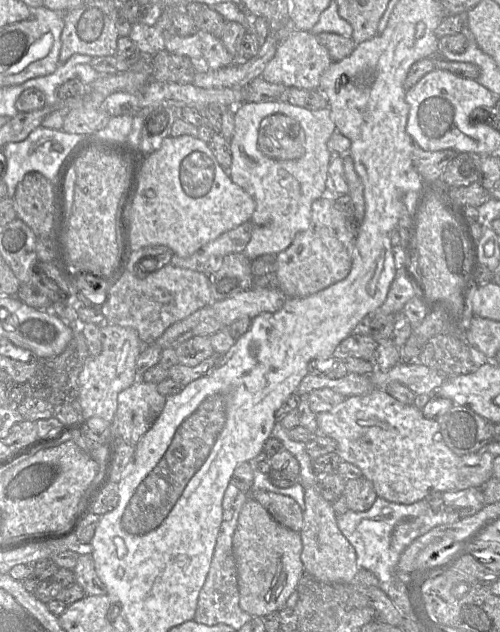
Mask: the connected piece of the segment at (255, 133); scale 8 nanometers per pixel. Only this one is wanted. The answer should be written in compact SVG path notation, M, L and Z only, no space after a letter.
M283 101L244 102L234 109L235 130L230 140L232 164L228 174L233 183L245 190L255 201L251 217L252 237L244 252L250 260L265 254L275 254L287 249L298 233L308 229L312 203L331 194L328 167L334 157L327 143L336 132L329 108L307 110Z

